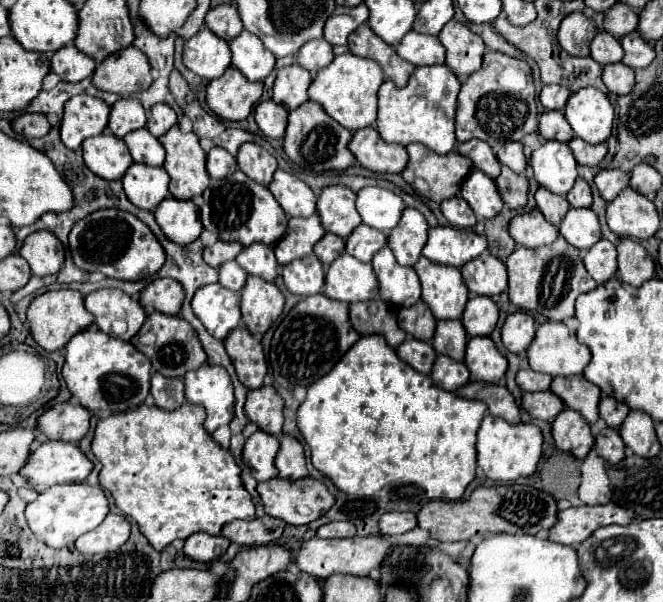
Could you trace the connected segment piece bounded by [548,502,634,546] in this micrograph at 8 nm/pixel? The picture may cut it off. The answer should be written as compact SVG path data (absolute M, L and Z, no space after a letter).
M616 504L604 506L578 506L558 512L558 522L548 530L548 540L558 544L580 544L596 528L610 524L630 524L634 520L632 510L624 510Z

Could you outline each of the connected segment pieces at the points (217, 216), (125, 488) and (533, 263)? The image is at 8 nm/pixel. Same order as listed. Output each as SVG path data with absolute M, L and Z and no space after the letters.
M236 170L228 178L210 182L210 186L204 190L204 206L200 208L200 218L204 228L216 232L220 240L238 240L242 246L256 242L272 246L284 236L288 226L288 218L272 192L266 186L250 180L242 170Z
M190 402L172 412L140 404L138 410L102 418L96 426L92 452L102 462L100 486L114 496L126 516L138 522L156 550L194 532L218 536L226 522L256 516L256 506L242 484L242 470L232 452L214 442L204 430L204 410Z
M562 236L554 244L534 248L534 250L520 246L508 256L506 264L508 264L508 278L510 278L510 288L508 288L510 302L522 310L540 312L552 322L562 322L574 316L576 298L596 288L594 278L584 268L580 250L564 242Z

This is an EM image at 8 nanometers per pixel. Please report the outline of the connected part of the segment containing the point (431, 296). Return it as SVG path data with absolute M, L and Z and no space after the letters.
M420 256L414 270L422 282L422 300L430 306L434 318L460 318L470 298L460 268L436 264Z

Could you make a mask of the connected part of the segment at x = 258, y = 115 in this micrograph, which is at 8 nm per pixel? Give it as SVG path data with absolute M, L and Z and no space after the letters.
M274 100L260 102L254 110L254 118L268 138L284 136L284 130L288 126L288 110L284 106L278 106Z

